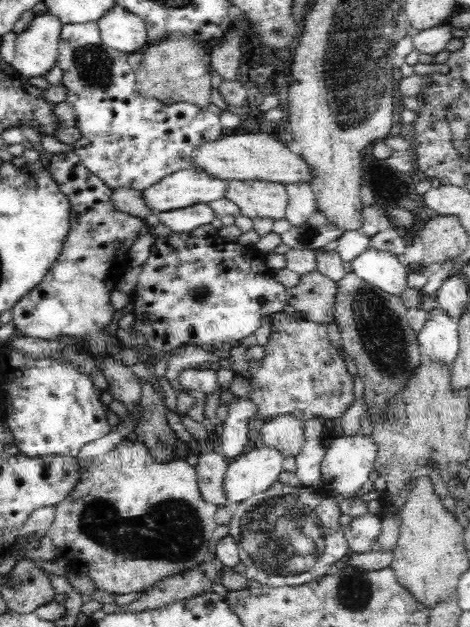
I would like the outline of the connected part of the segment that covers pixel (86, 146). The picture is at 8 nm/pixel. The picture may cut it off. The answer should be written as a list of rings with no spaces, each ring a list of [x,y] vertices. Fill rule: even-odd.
[[[67,23],[62,25],[56,66],[63,70],[61,85],[67,87],[66,103],[75,110],[74,126],[81,137],[72,143],[73,150],[81,158],[83,165],[102,179],[112,190],[128,187],[144,191],[159,183],[167,174],[175,173],[191,161],[191,153],[196,146],[207,141],[215,141],[224,135],[220,115],[207,108],[201,109],[188,103],[164,105],[156,97],[145,99],[135,91],[135,71],[127,61],[127,54],[107,48],[102,44],[98,23]]]

